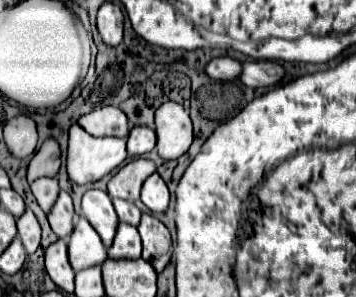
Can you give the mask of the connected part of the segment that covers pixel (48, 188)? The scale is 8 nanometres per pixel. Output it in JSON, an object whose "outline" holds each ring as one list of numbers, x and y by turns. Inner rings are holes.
{"outline":[[41,178,41,180,35,180,31,184,31,192,37,198,37,204,47,214,53,208,57,196,59,196,59,182,57,182,57,178]]}

